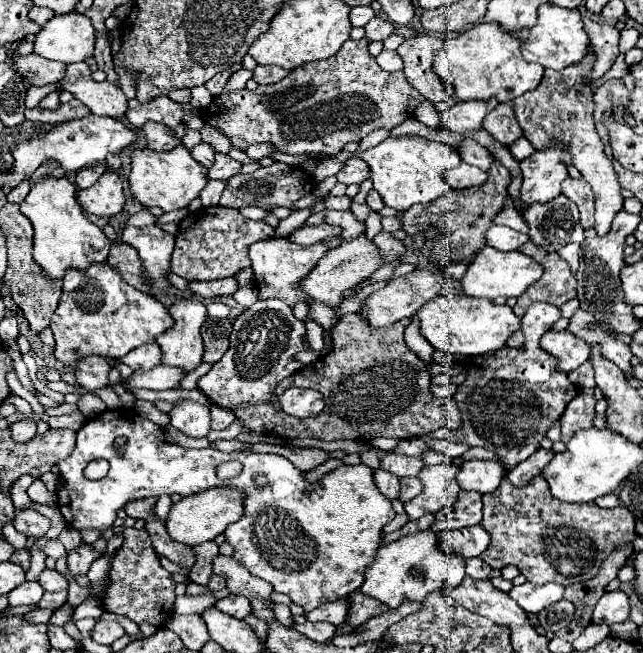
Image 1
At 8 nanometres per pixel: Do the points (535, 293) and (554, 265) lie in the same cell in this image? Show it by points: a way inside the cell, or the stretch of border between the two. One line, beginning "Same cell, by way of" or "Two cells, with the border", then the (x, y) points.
Same cell, by way of (547, 280)

